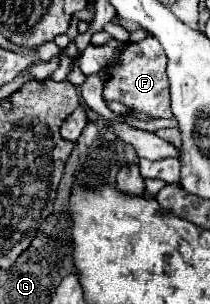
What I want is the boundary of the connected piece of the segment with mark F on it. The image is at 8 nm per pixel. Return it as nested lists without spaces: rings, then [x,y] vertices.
[[[147,36],[141,42],[125,42],[121,46],[121,54],[117,60],[105,66],[109,80],[103,88],[105,102],[121,102],[127,108],[141,112],[149,118],[173,118],[169,108],[169,90],[167,90],[167,74],[165,74],[165,50],[155,40],[155,36]]]

